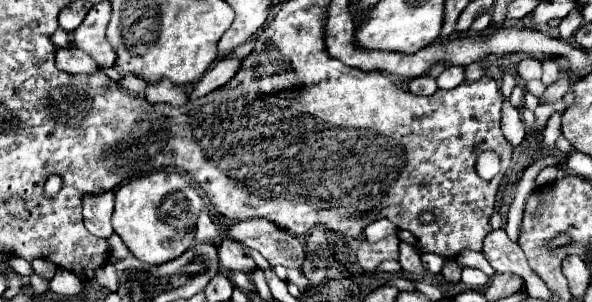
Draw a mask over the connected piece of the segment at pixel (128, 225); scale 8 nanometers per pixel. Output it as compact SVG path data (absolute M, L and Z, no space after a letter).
M156 170L124 182L114 192L112 228L144 264L164 264L192 246L192 228L202 208L198 190L176 170Z

